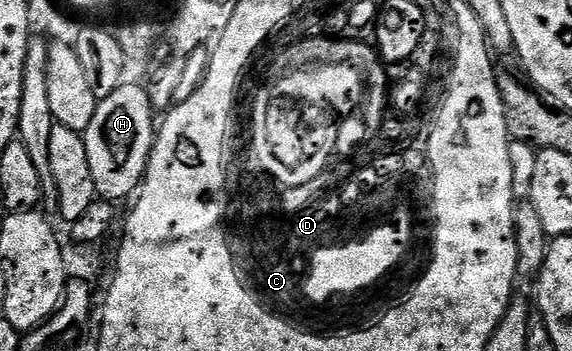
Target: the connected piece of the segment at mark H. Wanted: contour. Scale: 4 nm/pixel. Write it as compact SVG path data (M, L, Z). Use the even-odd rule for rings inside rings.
M121 83L114 94L99 101L89 128L82 135L86 158L90 158L90 174L94 174L97 197L121 202L139 189L148 168L154 139L154 109L147 91L136 84Z

